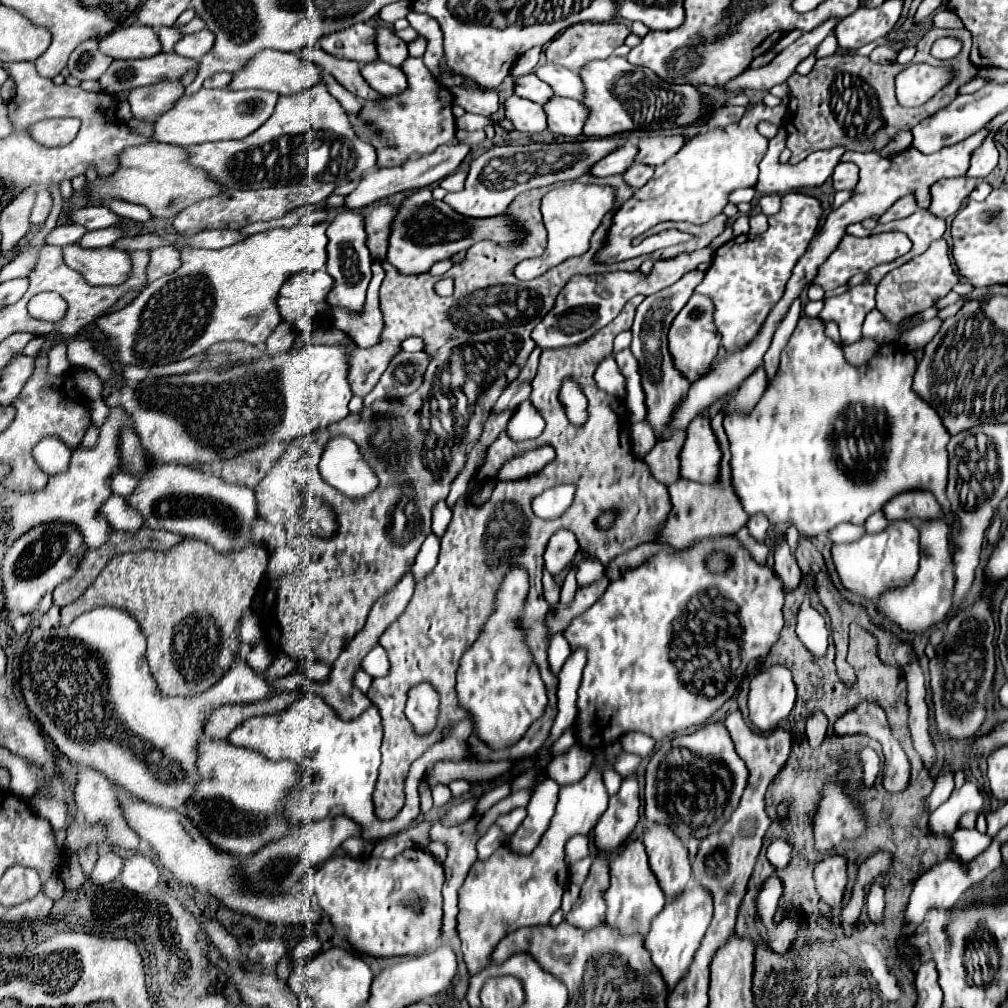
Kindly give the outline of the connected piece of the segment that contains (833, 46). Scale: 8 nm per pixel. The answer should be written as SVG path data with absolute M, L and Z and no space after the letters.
M829 34L819 45L816 51L816 58L822 58L832 55L838 49L836 37L833 34Z

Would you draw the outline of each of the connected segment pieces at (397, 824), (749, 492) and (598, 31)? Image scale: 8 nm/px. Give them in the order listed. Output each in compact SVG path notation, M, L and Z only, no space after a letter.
M305 693L291 707L275 715L261 715L247 719L245 723L233 729L229 739L233 741L233 745L259 751L271 761L289 759L299 765L301 781L297 785L297 791L289 793L289 799L285 801L285 809L283 809L285 819L289 819L291 823L305 823L305 819L317 821L335 815L347 815L371 827L371 831L363 835L365 839L375 839L375 835L383 839L413 825L413 821L419 815L419 793L417 793L419 781L427 775L427 771L433 767L435 761L439 759L461 761L469 757L465 745L469 733L459 725L446 728L442 741L436 743L434 747L429 747L421 759L417 759L409 767L407 783L405 783L405 805L393 819L379 819L375 815L373 799L371 799L375 789L375 779L379 773L381 735L383 735L381 715L375 705L371 705L359 719L353 719L351 723L343 723L343 719L339 719L331 711L331 707L323 703L319 695Z
M801 315L801 319L797 321L797 327L787 343L787 347L781 353L781 365L779 371L773 379L773 383L767 387L767 391L763 393L763 397L759 399L759 403L755 405L755 409L747 415L725 415L723 419L723 427L725 433L729 437L729 449L731 449L731 485L735 489L737 499L741 501L745 513L757 515L763 513L771 523L775 525L795 525L797 531L805 537L817 537L821 533L827 533L829 529L837 527L839 523L853 523L853 525L863 525L865 519L875 513L881 511L883 503L887 503L887 499L895 497L901 491L909 491L909 489L925 489L931 491L939 505L943 507L943 511L949 511L949 499L947 499L947 469L949 469L949 457L947 457L947 443L949 443L949 431L945 429L941 417L937 415L937 411L925 403L923 399L919 399L919 395L915 395L915 391L911 389L913 383L913 375L915 375L915 367L917 361L915 357L899 343L889 343L889 345L881 345L879 351L875 353L875 357L861 365L861 367L853 367L845 361L843 351L839 345L835 345L827 335L825 335L825 321L819 317L807 317Z
M613 21L613 23L575 23L571 27L567 27L561 35L557 35L545 55L547 55L547 61L555 63L555 65L561 65L561 67L567 67L571 71L581 71L589 61L593 59L607 59L615 47L623 45L625 37L629 35L629 27L623 23L623 21Z

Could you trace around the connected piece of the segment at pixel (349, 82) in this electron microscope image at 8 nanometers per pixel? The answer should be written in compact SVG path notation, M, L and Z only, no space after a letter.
M319 47L305 49L303 57L315 59L315 63L323 63L323 69L327 73L331 73L337 79L337 83L341 83L353 95L357 95L361 99L369 99L369 101L383 99L383 95L379 95L377 91L373 91L369 87L369 83L363 79L361 71L359 71L359 67L361 67L359 63L351 63L351 61L345 61L345 59L335 59L333 55L327 55Z

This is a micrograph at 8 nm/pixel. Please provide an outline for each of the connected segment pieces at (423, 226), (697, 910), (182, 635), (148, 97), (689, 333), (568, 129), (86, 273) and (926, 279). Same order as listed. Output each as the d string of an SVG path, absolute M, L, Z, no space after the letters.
M425 187L399 203L399 209L391 221L385 261L391 263L401 275L419 275L427 273L433 263L449 259L449 255L455 255L455 251L475 245L477 241L491 239L495 243L517 243L523 235L525 231L519 231L519 227L511 223L509 215L497 215L497 219L467 219L465 215L459 215L447 207L447 203L435 201L431 191Z
M693 887L693 889L687 889L673 903L669 903L653 919L651 931L649 931L647 939L645 939L645 947L647 947L649 955L651 955L651 961L661 971L661 977L663 977L669 993L675 989L679 979L683 975L687 975L689 965L693 961L693 955L701 947L701 939L703 939L703 935L705 935L705 931L707 931L707 927L711 923L711 917L713 917L713 903L711 903L709 891L703 889L703 887Z
M183 541L169 551L146 549L139 553L115 555L105 565L95 583L79 599L61 609L61 623L69 625L83 611L101 605L127 611L131 617L135 617L143 635L147 637L147 661L159 691L169 697L193 697L213 687L229 671L235 653L239 651L239 621L253 603L267 563L269 551L263 545L251 545L243 551L223 555L217 553L211 545L199 545L199 541Z
M181 81L155 83L151 87L139 87L129 93L129 105L137 121L153 125L163 113L167 113L175 101L183 95Z
M693 295L689 299L689 303L679 311L679 315L673 319L669 335L667 335L667 345L669 345L669 353L673 357L675 367L683 373L685 379L689 379L691 383L701 379L703 375L707 375L711 361L715 359L717 351L719 351L719 333L715 331L715 323L711 319L711 301L703 295Z
M555 97L551 103L543 107L547 111L547 125L553 133L565 137L579 137L583 135L583 125L589 117L589 107L575 99Z
M67 245L63 247L63 257L91 285L115 287L131 277L131 257L113 247L83 249L79 245Z
M939 239L939 241L931 243L931 247L923 255L917 255L903 267L893 269L879 281L877 297L875 297L877 309L883 313L883 317L889 323L895 325L909 315L929 309L937 299L945 297L953 289L953 285L957 285L957 281L959 281L959 275L953 271L953 265L949 261L947 243L945 243L945 239Z

